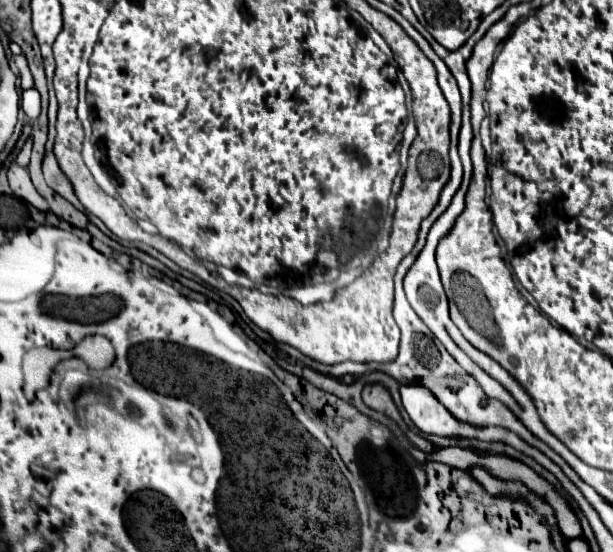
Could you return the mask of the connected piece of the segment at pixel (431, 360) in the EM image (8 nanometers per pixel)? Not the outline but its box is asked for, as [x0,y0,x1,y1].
[302,206,560,462]

